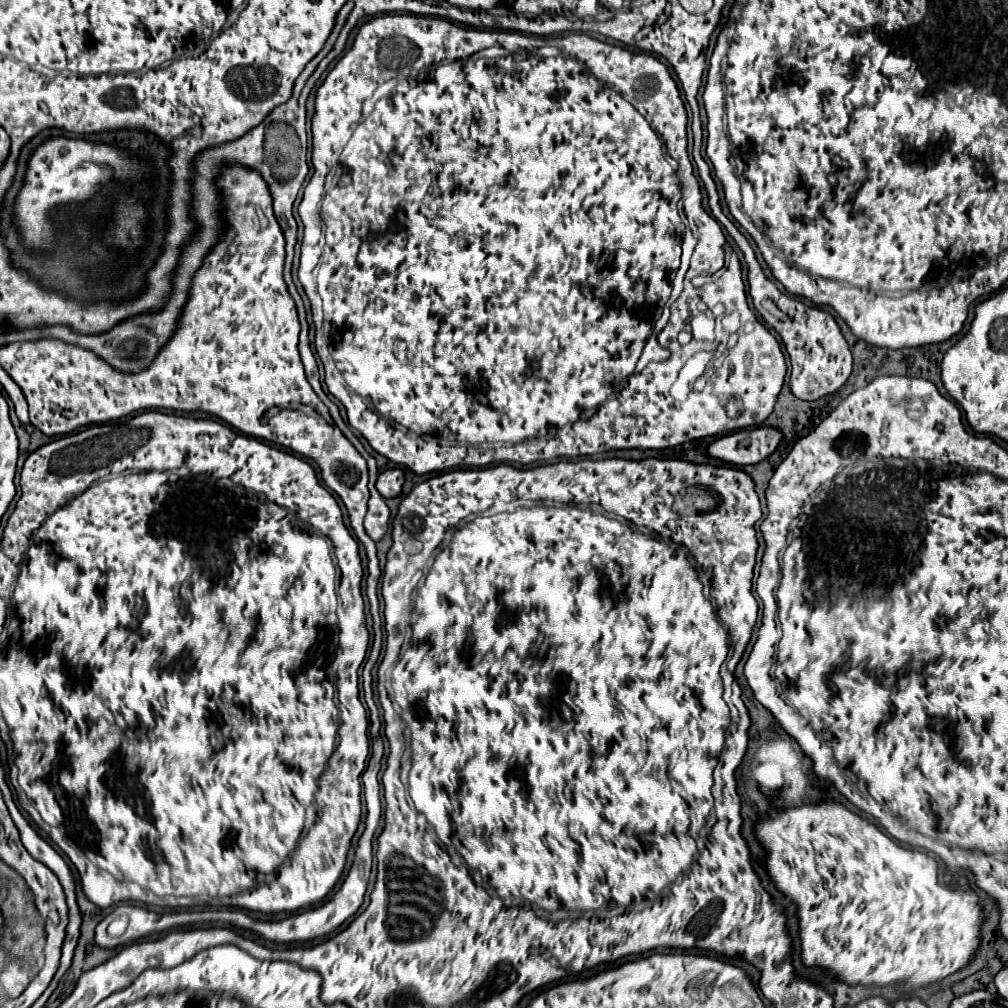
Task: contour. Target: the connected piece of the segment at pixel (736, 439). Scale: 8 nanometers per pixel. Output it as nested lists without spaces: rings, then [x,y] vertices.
[[[774,427],[744,429],[724,435],[706,447],[706,455],[732,465],[756,465],[766,459],[782,441],[782,433]]]

